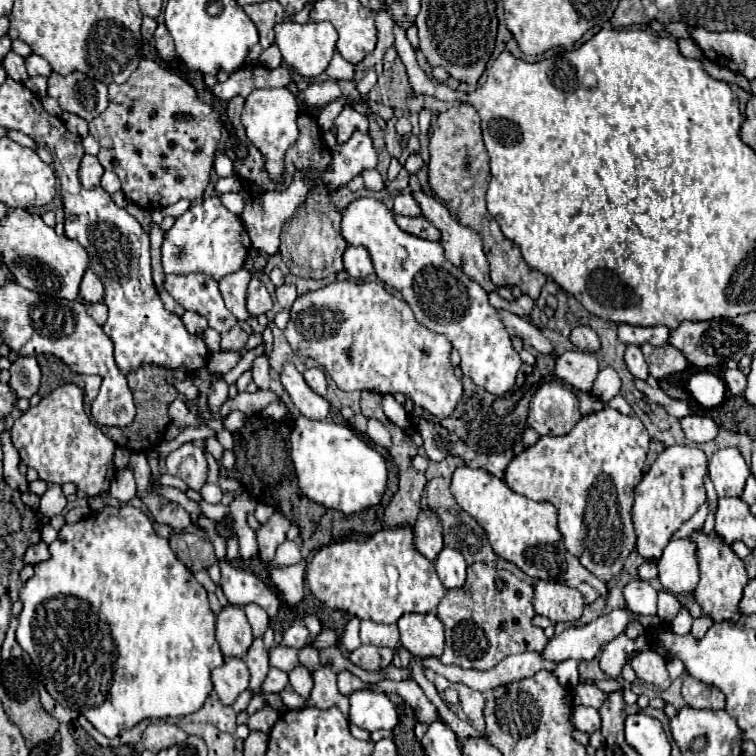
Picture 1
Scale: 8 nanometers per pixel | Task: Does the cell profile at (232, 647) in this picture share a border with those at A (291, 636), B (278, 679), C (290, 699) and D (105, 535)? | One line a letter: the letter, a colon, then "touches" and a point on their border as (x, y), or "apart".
A: apart
B: apart
C: apart
D: touches (215, 637)

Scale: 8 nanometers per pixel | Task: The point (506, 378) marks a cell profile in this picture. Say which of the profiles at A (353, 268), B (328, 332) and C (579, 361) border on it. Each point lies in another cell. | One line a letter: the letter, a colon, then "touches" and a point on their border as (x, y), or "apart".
A: touches (367, 251)
B: touches (414, 315)
C: apart

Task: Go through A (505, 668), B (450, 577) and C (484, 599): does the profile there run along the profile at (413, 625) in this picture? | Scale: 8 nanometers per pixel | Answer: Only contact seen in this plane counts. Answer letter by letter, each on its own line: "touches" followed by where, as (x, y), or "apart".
A: touches (431, 656)
B: apart
C: touches (444, 632)

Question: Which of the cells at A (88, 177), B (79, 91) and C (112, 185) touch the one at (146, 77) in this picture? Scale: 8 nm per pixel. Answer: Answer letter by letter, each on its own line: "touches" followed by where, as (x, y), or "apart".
A: touches (100, 163)
B: touches (106, 107)
C: touches (116, 176)

